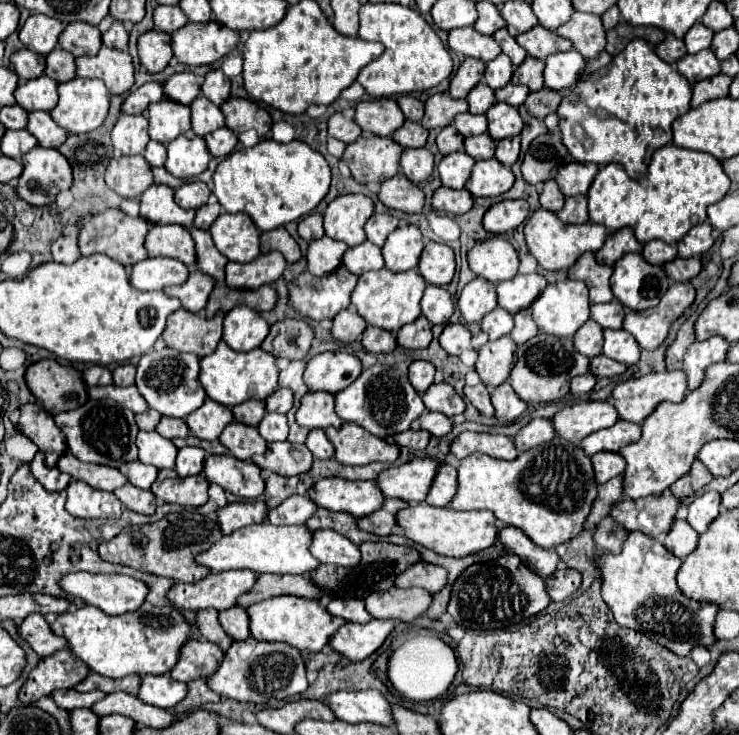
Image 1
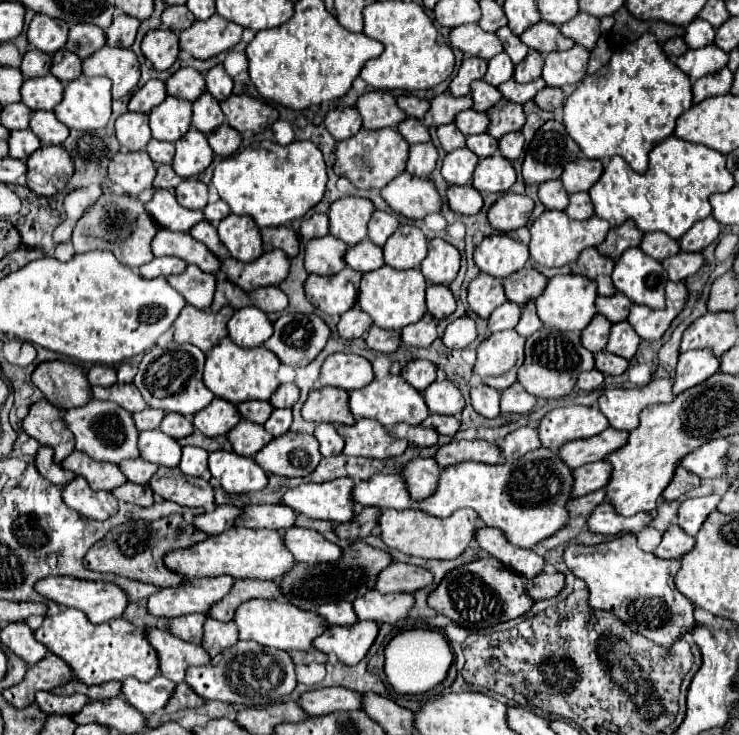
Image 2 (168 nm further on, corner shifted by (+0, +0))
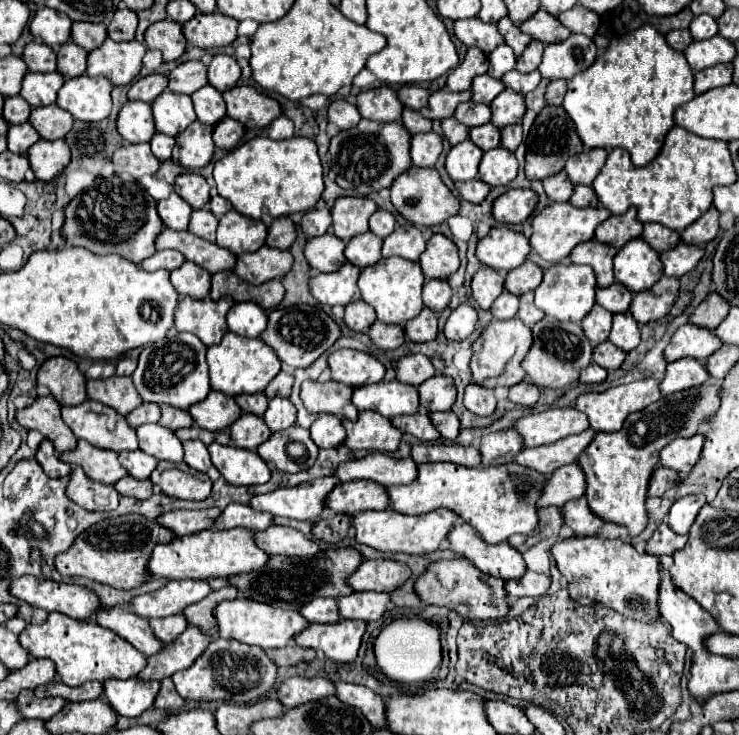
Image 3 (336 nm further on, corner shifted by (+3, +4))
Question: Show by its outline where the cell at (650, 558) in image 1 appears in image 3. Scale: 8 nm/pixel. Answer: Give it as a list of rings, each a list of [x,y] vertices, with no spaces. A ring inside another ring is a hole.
[[[573,536],[553,544],[551,554],[559,572],[569,580],[569,594],[575,602],[601,604],[617,610],[625,618],[651,624],[659,620],[659,558],[637,552],[633,544],[597,536]]]

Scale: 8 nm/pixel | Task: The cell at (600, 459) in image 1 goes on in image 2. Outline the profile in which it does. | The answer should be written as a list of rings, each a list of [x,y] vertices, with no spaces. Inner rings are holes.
[[[590,462],[586,466],[580,466],[572,470],[574,484],[570,490],[570,498],[580,498],[584,494],[590,494],[602,486],[606,486],[606,478],[610,478],[610,466],[606,462]]]

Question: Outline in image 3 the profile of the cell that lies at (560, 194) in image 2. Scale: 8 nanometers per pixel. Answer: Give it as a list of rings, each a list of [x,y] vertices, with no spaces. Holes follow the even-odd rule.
[[[565,170],[551,176],[551,178],[545,178],[543,188],[545,188],[545,194],[551,202],[569,202],[571,194],[573,194],[573,184],[567,178]]]

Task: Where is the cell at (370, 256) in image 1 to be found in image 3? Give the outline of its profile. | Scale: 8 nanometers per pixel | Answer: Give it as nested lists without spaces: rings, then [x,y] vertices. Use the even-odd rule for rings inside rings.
[[[371,232],[359,234],[347,242],[345,258],[359,268],[373,266],[381,258],[381,244],[383,244],[383,240]]]

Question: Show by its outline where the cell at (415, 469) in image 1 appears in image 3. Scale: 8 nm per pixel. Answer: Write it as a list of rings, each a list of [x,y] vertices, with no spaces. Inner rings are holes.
[[[367,480],[337,484],[327,496],[327,508],[351,516],[363,510],[383,510],[389,506],[391,500],[387,498],[387,488]]]

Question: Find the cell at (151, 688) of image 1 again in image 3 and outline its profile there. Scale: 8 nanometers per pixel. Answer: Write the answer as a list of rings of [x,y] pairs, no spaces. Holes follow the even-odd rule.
[[[111,678],[103,682],[103,696],[107,696],[107,702],[119,716],[135,718],[153,706],[159,686],[161,682],[143,682],[141,678]]]

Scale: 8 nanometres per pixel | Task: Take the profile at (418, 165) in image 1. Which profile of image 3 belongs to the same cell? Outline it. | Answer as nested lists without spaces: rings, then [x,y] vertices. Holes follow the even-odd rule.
[[[427,132],[427,134],[415,134],[411,136],[411,158],[413,158],[413,166],[419,168],[433,168],[439,154],[441,154],[441,136],[437,136],[435,132]]]

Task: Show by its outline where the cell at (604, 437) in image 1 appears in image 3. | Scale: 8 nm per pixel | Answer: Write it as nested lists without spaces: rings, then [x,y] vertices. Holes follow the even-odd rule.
[[[589,428],[583,434],[575,434],[571,438],[561,438],[559,442],[553,442],[551,446],[523,448],[523,452],[517,454],[515,462],[521,466],[535,468],[543,474],[553,474],[559,466],[577,462],[579,454],[591,444],[591,438],[595,438],[595,432]]]

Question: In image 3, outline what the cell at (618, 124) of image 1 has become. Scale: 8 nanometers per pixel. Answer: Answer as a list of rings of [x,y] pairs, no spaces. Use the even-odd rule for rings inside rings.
[[[645,24],[621,38],[613,38],[605,54],[597,56],[583,74],[575,74],[569,82],[563,108],[573,120],[585,148],[623,148],[631,154],[633,166],[643,166],[659,154],[665,134],[673,128],[675,110],[693,100],[693,96],[693,72],[687,66],[687,60],[665,42],[663,34],[659,34],[651,24]]]

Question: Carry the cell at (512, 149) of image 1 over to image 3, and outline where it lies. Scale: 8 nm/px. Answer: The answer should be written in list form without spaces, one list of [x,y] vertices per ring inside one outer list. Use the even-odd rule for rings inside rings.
[[[511,124],[501,130],[501,146],[507,150],[517,150],[521,144],[521,124]]]

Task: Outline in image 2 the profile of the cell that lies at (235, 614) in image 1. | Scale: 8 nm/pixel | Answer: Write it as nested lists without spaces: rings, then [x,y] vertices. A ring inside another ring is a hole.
[[[206,618],[202,648],[214,658],[222,650],[230,648],[238,640],[238,630],[234,630],[234,622],[214,622],[214,618]]]

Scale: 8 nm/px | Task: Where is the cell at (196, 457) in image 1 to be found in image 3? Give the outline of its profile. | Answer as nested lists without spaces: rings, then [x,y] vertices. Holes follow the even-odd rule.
[[[187,440],[183,444],[183,448],[185,448],[183,462],[187,466],[191,466],[197,472],[207,472],[209,470],[209,466],[211,466],[209,452],[207,452],[207,446],[201,440]]]

